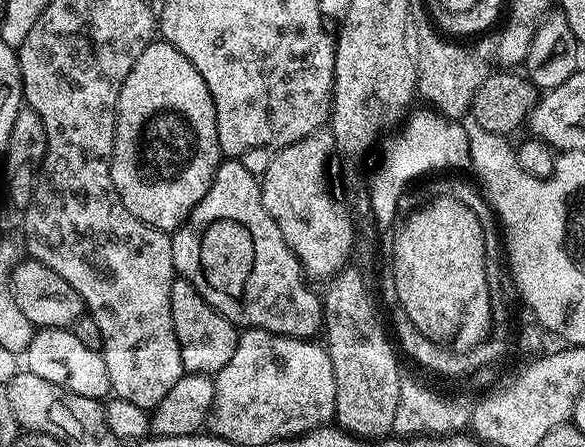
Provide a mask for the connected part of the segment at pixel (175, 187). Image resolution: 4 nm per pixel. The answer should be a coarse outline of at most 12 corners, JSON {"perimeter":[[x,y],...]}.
{"perimeter":[[163,39],[116,104],[112,182],[179,229],[222,154],[214,99]]}

